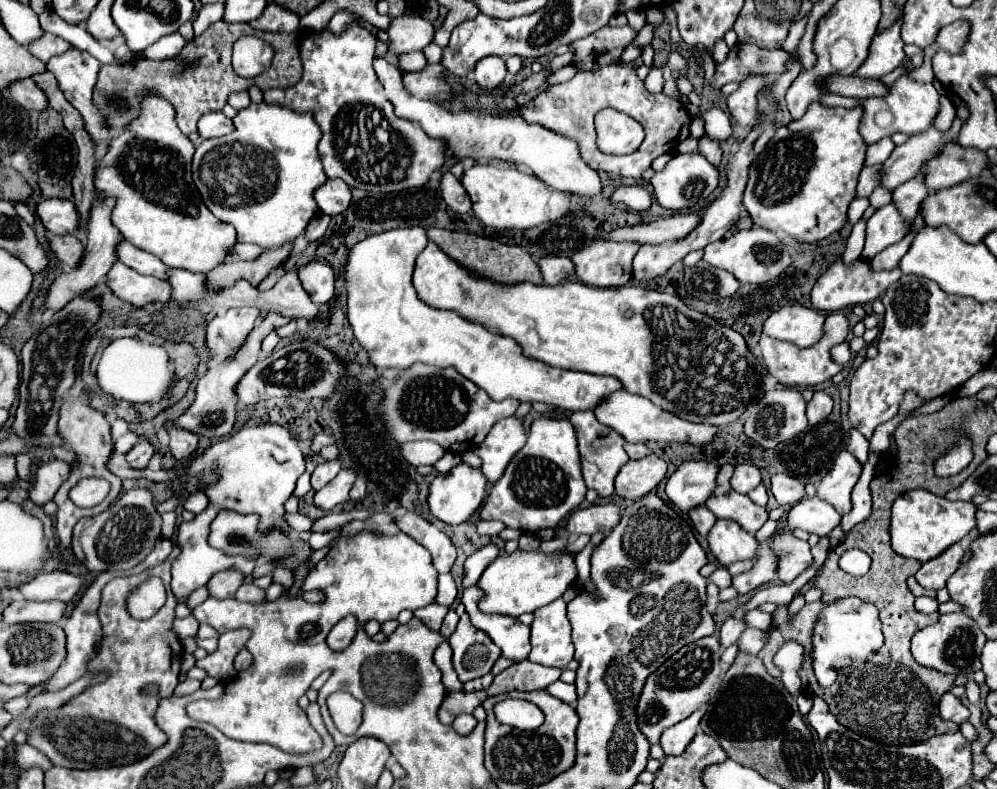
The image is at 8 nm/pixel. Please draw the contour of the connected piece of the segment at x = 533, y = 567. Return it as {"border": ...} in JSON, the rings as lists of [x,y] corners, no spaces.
{"border":[[[523,549],[503,553],[485,569],[481,583],[477,583],[485,591],[485,599],[479,603],[479,607],[485,613],[503,613],[511,617],[533,613],[541,605],[559,599],[565,593],[565,589],[575,583],[575,579],[577,579],[575,553],[567,553],[565,549],[555,553],[523,551]]]}

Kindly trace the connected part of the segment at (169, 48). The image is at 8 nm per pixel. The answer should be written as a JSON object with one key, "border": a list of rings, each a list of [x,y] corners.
{"border":[[[171,33],[167,37],[161,37],[157,43],[153,43],[151,47],[147,47],[143,53],[139,53],[145,59],[153,59],[153,61],[163,61],[163,59],[171,59],[175,55],[179,55],[179,51],[183,49],[185,39],[179,33]]]}

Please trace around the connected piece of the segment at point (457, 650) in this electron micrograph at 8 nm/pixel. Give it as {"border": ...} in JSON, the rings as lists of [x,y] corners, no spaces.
{"border":[[[467,613],[459,619],[455,633],[449,637],[449,645],[453,649],[453,667],[461,683],[487,675],[501,655],[489,635],[471,625]]]}

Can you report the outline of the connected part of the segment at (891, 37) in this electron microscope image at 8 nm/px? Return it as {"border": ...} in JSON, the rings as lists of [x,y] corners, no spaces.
{"border":[[[903,17],[897,19],[893,27],[887,27],[885,31],[873,37],[867,63],[863,63],[855,75],[879,79],[881,75],[891,73],[895,67],[901,65],[901,61],[905,59],[905,51],[903,51],[905,43],[901,39],[901,25],[903,25]]]}

